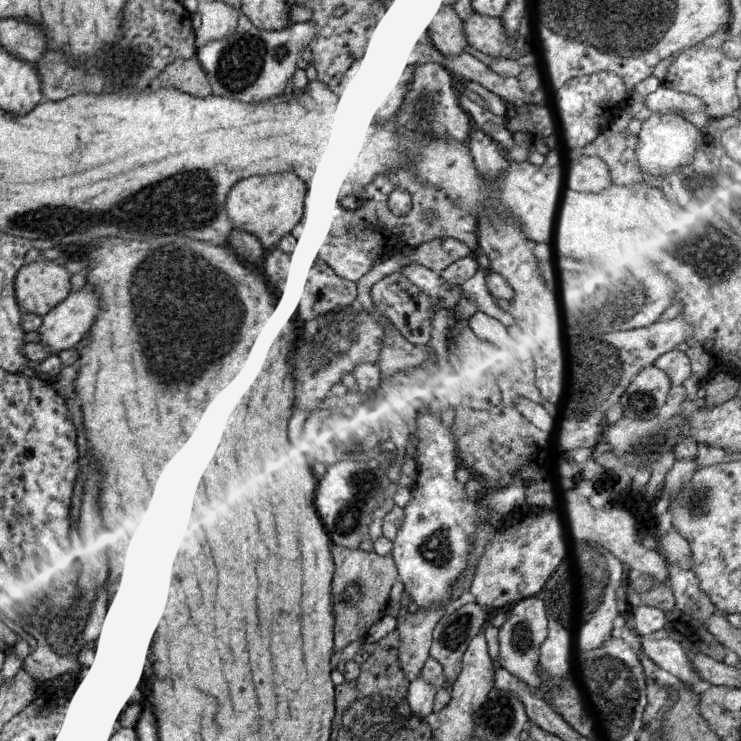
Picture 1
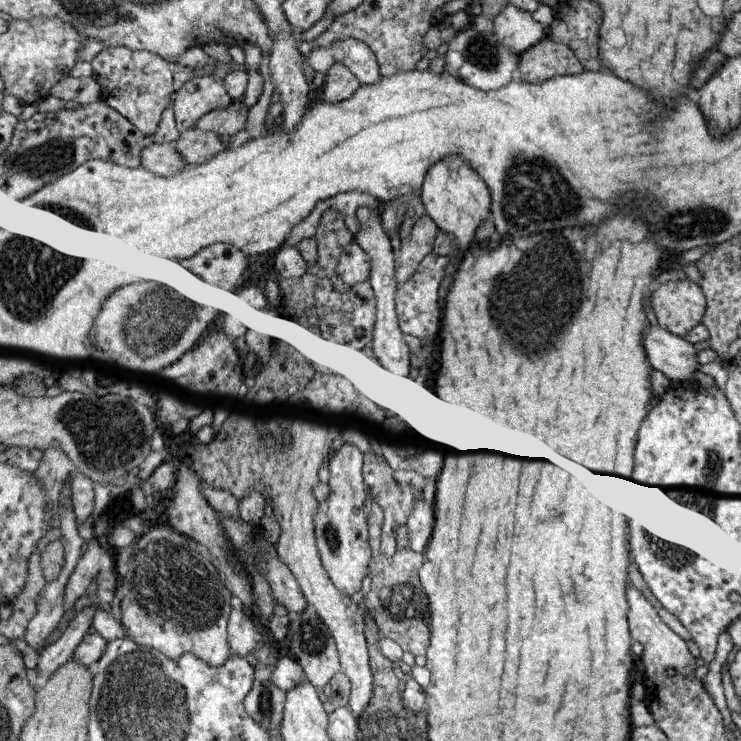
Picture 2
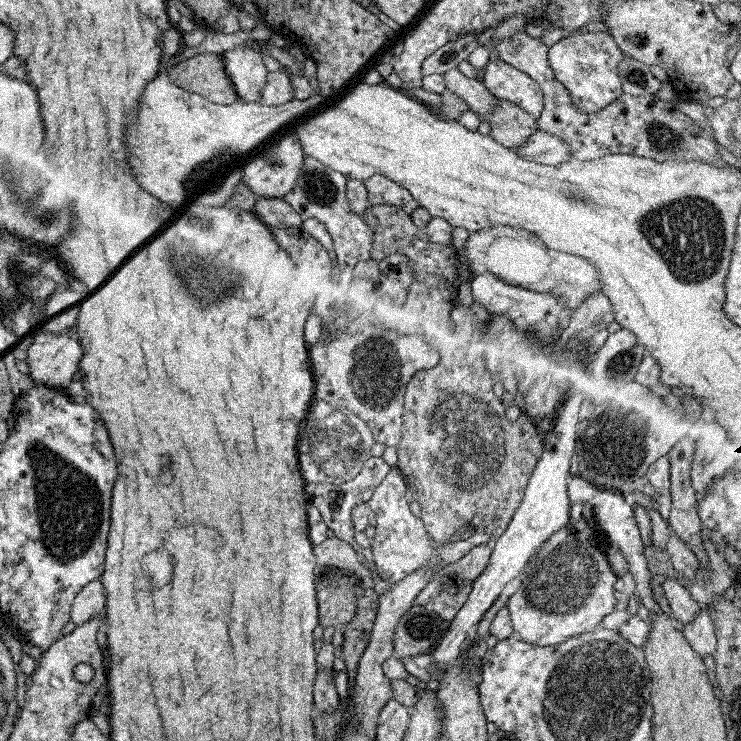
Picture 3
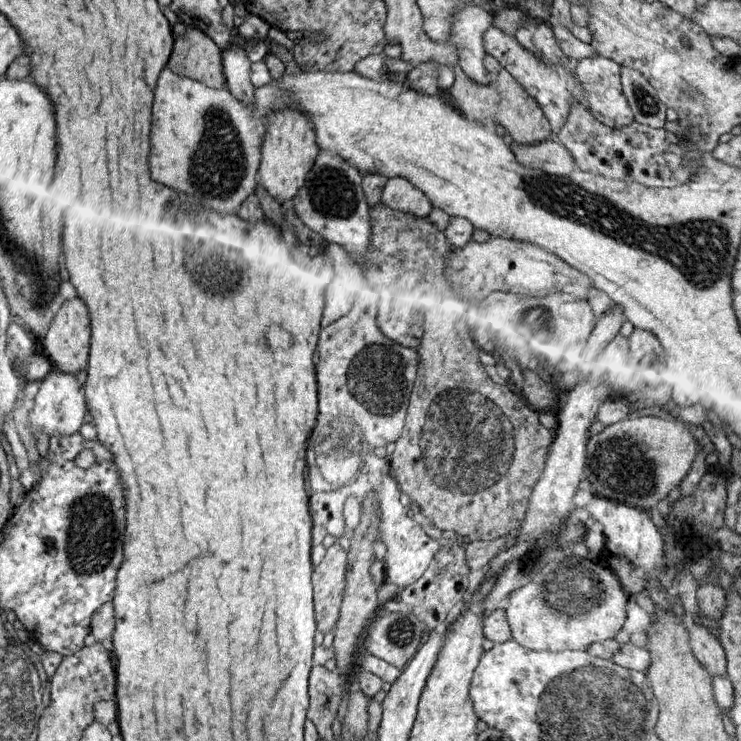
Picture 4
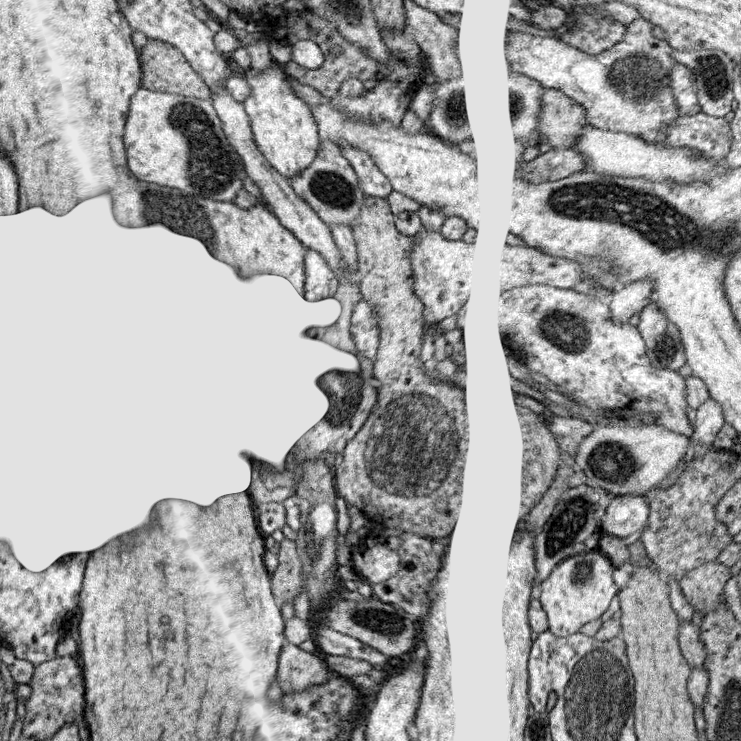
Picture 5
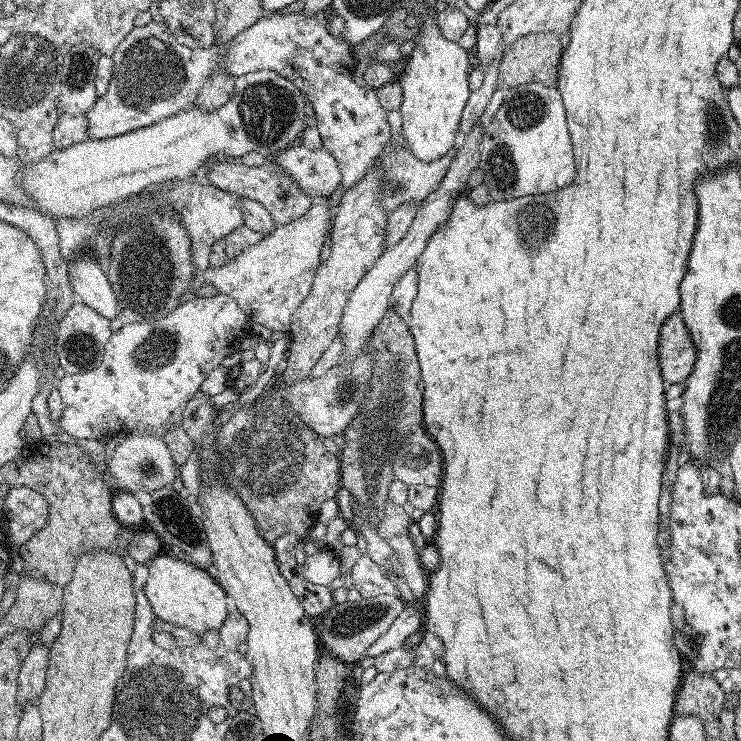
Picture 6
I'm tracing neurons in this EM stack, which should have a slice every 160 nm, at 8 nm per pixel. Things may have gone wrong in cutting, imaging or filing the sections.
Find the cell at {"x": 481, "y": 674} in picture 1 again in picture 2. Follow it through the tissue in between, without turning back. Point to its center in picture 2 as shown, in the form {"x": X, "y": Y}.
{"x": 302, "y": 723}

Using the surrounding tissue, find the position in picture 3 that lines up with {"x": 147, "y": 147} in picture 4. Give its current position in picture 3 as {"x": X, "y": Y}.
{"x": 146, "y": 156}

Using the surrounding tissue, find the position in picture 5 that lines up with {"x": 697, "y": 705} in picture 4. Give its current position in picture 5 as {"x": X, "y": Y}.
{"x": 666, "y": 673}

